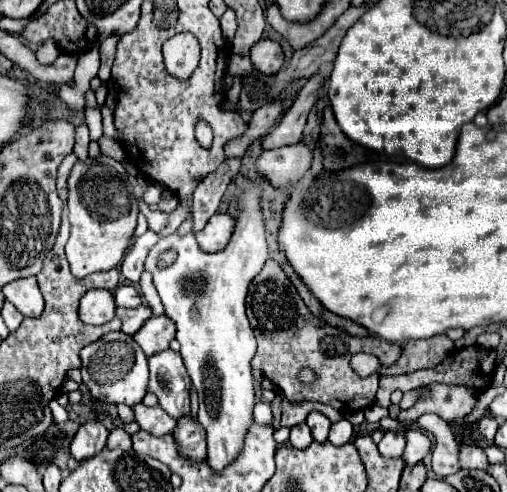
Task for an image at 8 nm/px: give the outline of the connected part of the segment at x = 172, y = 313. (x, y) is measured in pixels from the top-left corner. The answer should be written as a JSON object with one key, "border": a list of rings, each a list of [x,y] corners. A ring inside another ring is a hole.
{"border":[[[247,189],[241,197],[241,215],[237,217],[235,233],[229,241],[229,245],[219,253],[205,253],[199,249],[193,233],[187,233],[185,237],[179,237],[177,233],[163,237],[155,249],[151,249],[145,269],[153,275],[153,285],[159,291],[159,297],[165,305],[165,313],[175,321],[177,325],[177,341],[181,345],[179,353],[185,361],[185,367],[189,371],[189,377],[197,389],[199,395],[199,423],[207,431],[207,459],[209,465],[219,471],[227,463],[231,463],[243,443],[245,431],[253,419],[253,405],[255,405],[255,385],[251,375],[251,357],[255,353],[255,335],[253,327],[249,325],[249,319],[245,315],[245,297],[251,279],[263,269],[267,261],[267,241],[265,241],[265,227],[263,217],[259,211],[259,197],[261,189]],[[175,249],[177,259],[169,267],[159,267],[159,257],[163,251]]]}

